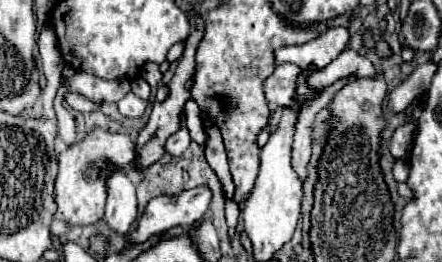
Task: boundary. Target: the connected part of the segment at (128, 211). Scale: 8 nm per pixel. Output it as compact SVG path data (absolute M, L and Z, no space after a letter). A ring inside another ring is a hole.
M112 173L108 183L108 201L106 201L106 217L104 221L118 235L128 235L138 219L138 203L136 203L136 187L132 179L124 173Z

